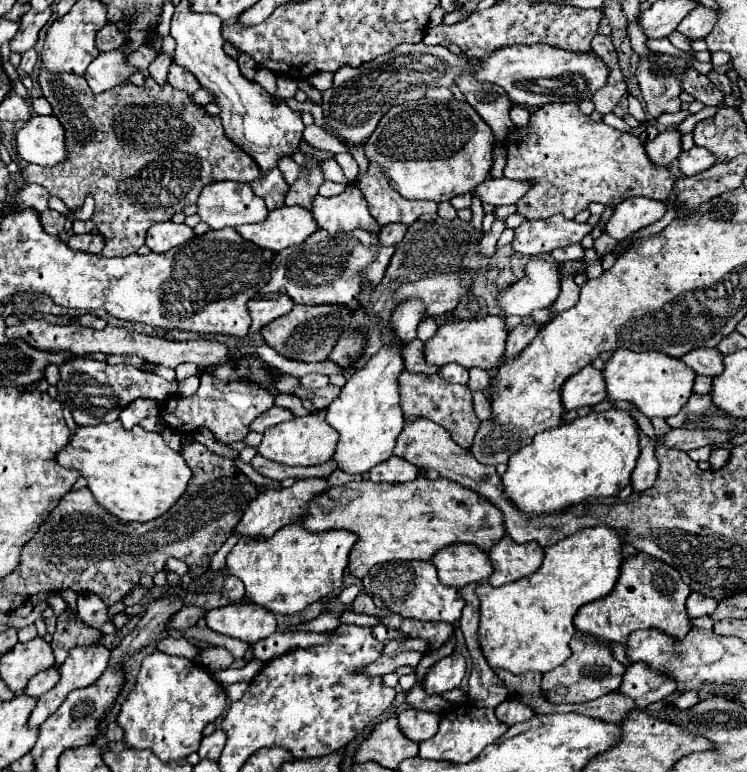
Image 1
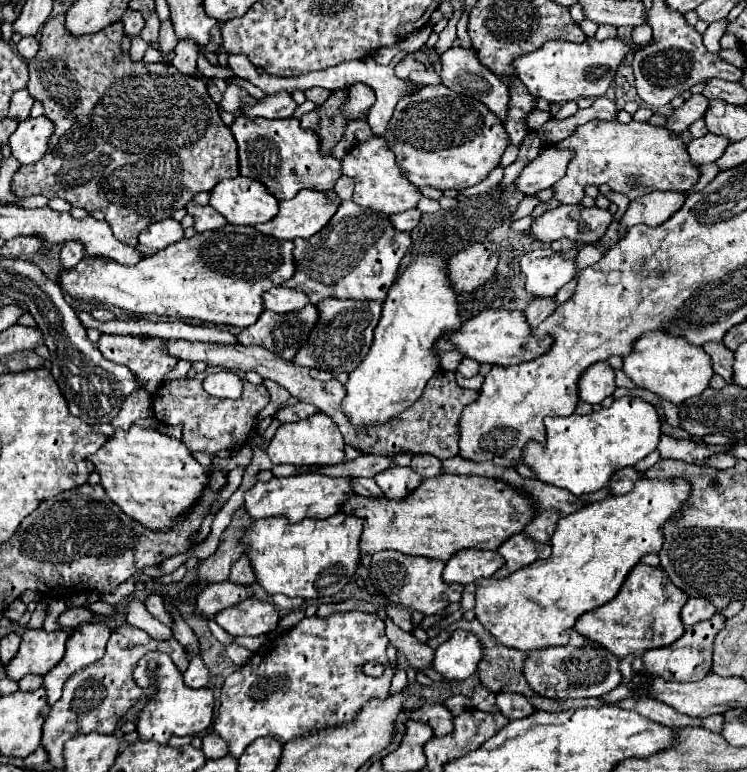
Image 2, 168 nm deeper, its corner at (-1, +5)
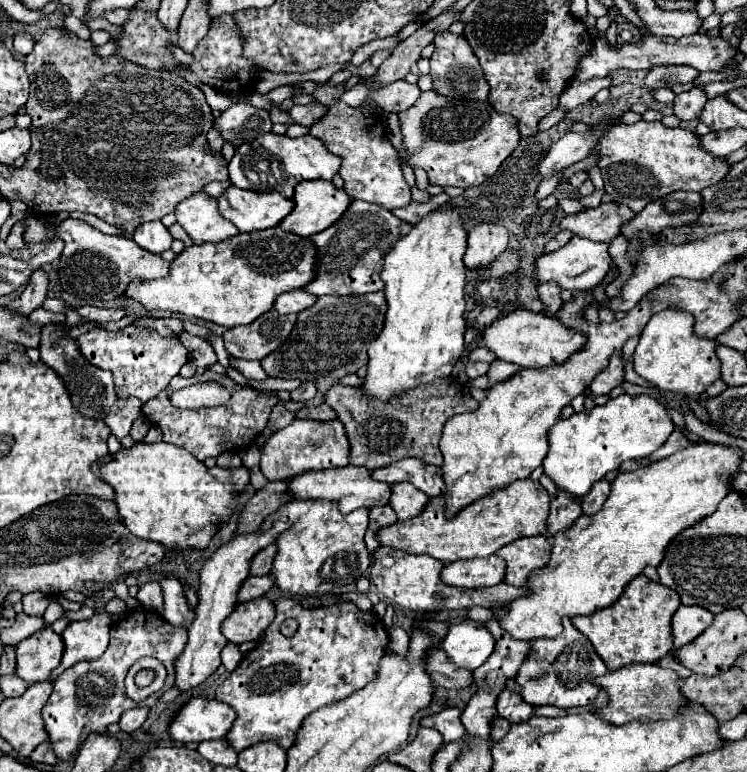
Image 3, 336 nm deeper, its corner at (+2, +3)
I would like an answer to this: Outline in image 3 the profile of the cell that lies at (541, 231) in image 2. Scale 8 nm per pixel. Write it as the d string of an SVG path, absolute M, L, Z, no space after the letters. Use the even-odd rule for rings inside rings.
M599 204L581 214L565 216L561 220L563 230L571 230L575 236L583 236L597 242L611 242L619 232L623 222L631 220L635 212L623 204Z

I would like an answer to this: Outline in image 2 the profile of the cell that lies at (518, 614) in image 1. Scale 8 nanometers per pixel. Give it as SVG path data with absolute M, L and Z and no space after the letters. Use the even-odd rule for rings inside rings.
M640 480L636 488L622 496L610 496L600 502L592 502L582 510L574 512L572 516L564 516L558 520L556 532L550 540L552 554L546 560L532 562L526 568L520 568L512 576L504 580L496 578L478 578L476 584L476 618L484 624L484 628L508 648L516 648L520 652L534 652L546 650L552 646L568 644L568 628L574 626L578 616L588 610L594 610L606 602L610 602L628 572L640 562L644 554L658 552L662 548L662 534L660 526L678 510L682 510L684 502L688 500L690 486L684 480L678 482L660 482L660 480Z

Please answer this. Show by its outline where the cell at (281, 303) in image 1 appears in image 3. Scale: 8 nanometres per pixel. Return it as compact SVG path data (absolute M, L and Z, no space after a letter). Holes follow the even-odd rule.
M291 290L291 292L285 292L277 298L275 310L279 314L289 314L289 312L297 314L305 308L311 308L315 302L317 302L317 296L307 294L307 290Z

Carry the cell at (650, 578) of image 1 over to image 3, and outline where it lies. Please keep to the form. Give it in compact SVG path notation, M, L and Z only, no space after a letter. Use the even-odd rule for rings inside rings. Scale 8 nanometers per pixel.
M639 574L629 582L617 602L609 608L597 610L591 616L571 618L573 626L585 634L599 658L603 658L609 670L619 670L629 664L655 664L669 654L671 642L671 616L681 606L675 590L651 582L645 574Z

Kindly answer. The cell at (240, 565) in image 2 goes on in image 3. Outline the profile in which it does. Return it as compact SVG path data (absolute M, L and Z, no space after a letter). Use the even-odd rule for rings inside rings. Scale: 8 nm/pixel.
M271 544L271 546L263 548L263 550L251 560L251 576L265 576L265 574L271 572L273 558L275 558L275 550L277 550L277 546Z

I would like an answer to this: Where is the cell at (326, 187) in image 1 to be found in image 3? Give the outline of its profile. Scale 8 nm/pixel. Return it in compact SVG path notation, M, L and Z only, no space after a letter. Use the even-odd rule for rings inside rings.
M273 132L259 136L255 142L243 144L235 150L229 162L229 178L237 188L247 188L255 192L279 192L283 198L293 198L295 186L305 180L331 180L341 166L341 158L331 154L327 146L313 138L311 134L301 138L277 136Z

